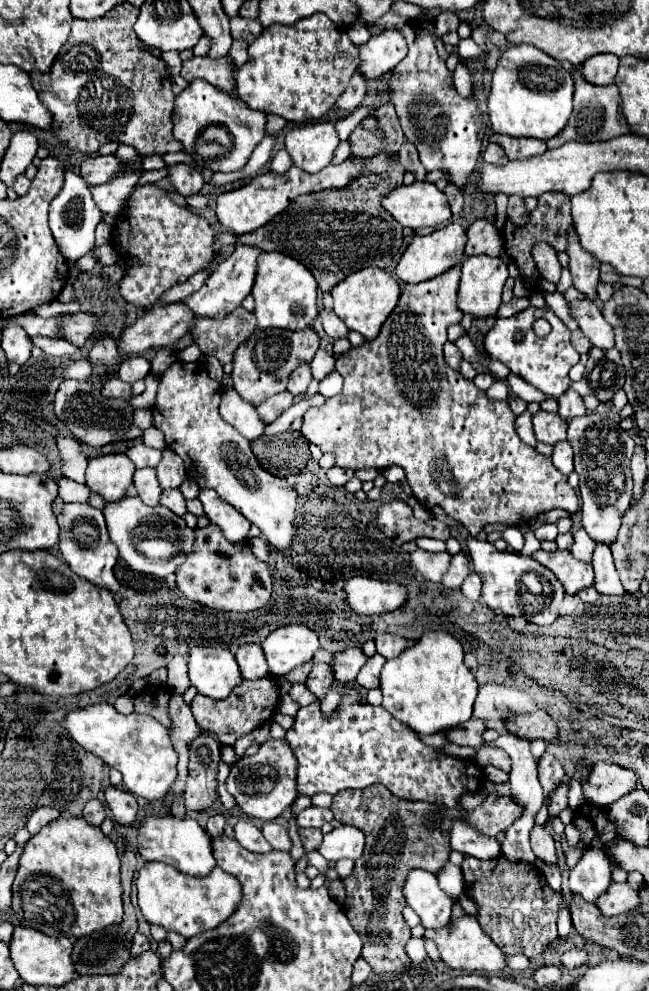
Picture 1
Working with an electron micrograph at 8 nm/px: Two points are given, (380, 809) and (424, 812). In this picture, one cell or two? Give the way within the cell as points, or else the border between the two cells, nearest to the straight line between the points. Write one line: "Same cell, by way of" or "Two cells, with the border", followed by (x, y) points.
Same cell, by way of (395, 817)

